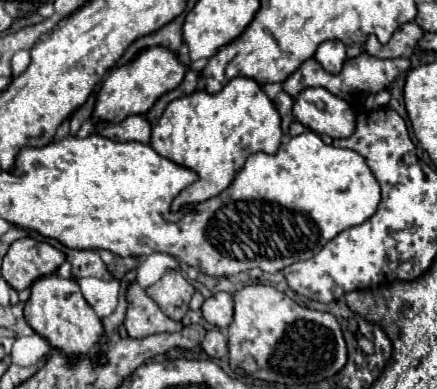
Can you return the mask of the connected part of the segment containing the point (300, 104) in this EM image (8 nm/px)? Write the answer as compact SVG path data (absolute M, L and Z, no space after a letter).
M324 87L304 89L294 101L294 117L310 131L328 137L350 137L356 129L352 107Z

